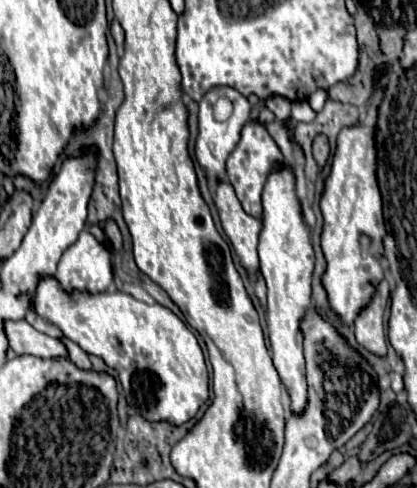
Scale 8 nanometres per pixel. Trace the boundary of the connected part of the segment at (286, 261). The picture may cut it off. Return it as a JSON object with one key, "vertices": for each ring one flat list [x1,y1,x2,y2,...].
{"vertices":[[289,167,273,169,263,189,263,231,259,237,259,261,261,275,267,283,267,319,273,363,287,389,291,409,301,413,301,409,307,405,307,381,299,325,307,313,307,307,311,305,311,273,315,255,309,243,301,205,295,195,295,175]]}

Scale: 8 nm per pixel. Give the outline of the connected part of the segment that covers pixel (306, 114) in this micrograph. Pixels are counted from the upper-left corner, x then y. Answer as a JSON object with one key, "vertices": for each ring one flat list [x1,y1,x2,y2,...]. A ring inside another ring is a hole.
{"vertices":[[306,100,294,101,291,106,291,117,296,122,306,122,316,117,316,112]]}

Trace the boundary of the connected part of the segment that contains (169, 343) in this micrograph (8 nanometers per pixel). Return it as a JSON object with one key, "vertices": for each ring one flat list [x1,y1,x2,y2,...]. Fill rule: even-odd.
{"vertices":[[45,277,37,285,37,297,33,309,39,317,57,325,67,339,77,343,85,353,97,355,117,373,119,385,125,391,127,403,139,407,139,415,151,423,165,421,173,427,185,425,195,419,201,405,209,399,209,373,205,365,203,351,191,329,167,307,147,305,123,291,107,291,99,295,89,293,65,293,57,285,55,277]]}

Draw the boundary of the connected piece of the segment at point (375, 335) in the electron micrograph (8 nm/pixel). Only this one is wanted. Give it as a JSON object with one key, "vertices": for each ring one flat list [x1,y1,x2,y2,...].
{"vertices":[[383,279,377,285,369,305,363,307,355,319,355,337,359,345,363,345,365,349,377,355,387,353,387,341,383,331,383,311,385,311,387,299,389,299,389,283,387,279]]}

